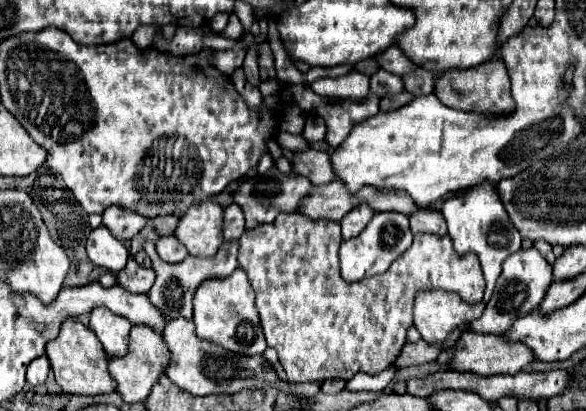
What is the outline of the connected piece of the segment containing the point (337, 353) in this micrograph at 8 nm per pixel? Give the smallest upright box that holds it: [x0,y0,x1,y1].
[238,212,486,382]

